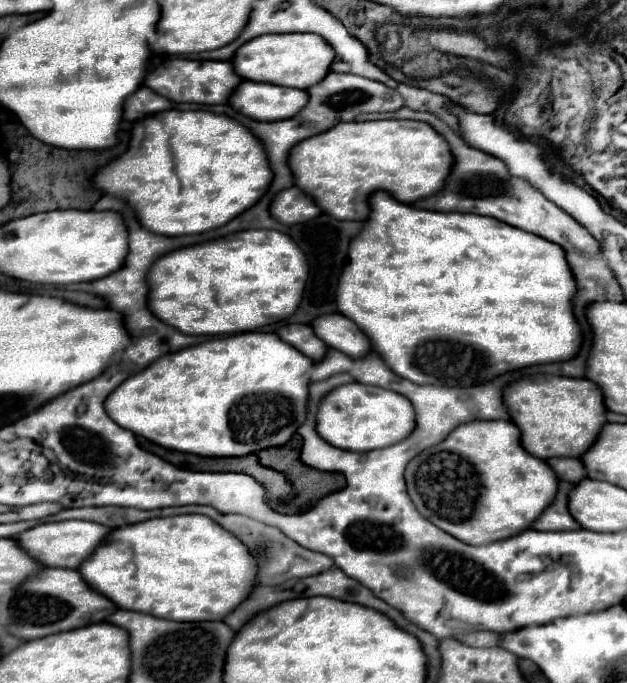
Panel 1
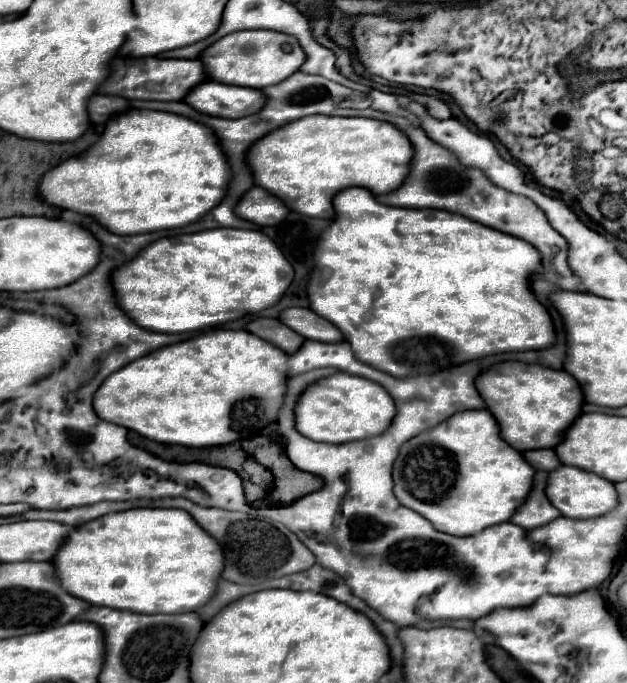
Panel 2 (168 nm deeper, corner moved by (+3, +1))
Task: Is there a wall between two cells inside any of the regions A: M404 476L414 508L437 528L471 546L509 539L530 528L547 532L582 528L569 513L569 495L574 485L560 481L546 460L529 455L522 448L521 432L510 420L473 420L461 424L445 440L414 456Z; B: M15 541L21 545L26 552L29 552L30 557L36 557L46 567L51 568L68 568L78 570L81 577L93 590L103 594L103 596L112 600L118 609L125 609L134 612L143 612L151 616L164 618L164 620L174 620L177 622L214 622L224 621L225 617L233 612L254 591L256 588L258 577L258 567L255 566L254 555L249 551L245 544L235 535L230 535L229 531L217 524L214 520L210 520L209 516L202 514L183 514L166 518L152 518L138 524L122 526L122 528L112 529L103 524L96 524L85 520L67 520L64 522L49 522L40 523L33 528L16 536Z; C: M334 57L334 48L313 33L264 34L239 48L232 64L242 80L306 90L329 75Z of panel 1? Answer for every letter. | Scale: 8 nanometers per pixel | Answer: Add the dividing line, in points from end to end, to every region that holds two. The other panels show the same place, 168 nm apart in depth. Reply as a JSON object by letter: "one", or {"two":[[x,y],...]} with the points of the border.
{"A":{"two":[[559,480],[557,482],[557,491],[552,501],[530,525],[531,527]]},"B":{"two":[[112,529],[110,534],[92,552],[79,569]]},"C":"one"}

